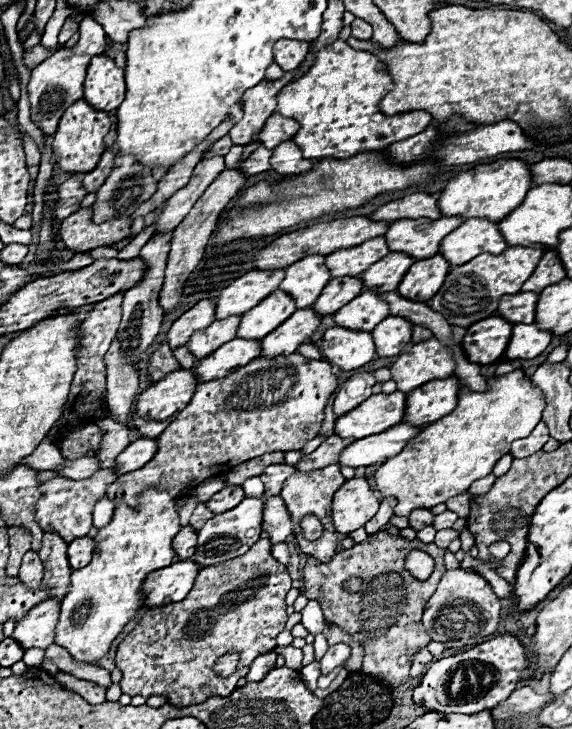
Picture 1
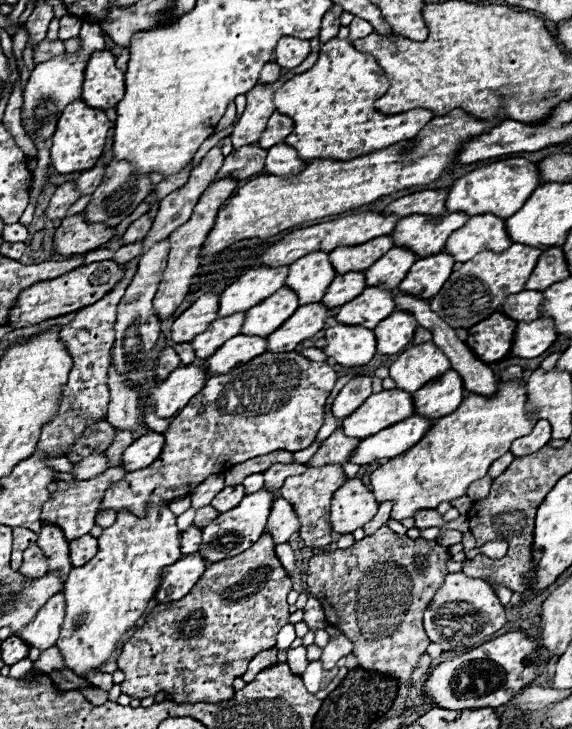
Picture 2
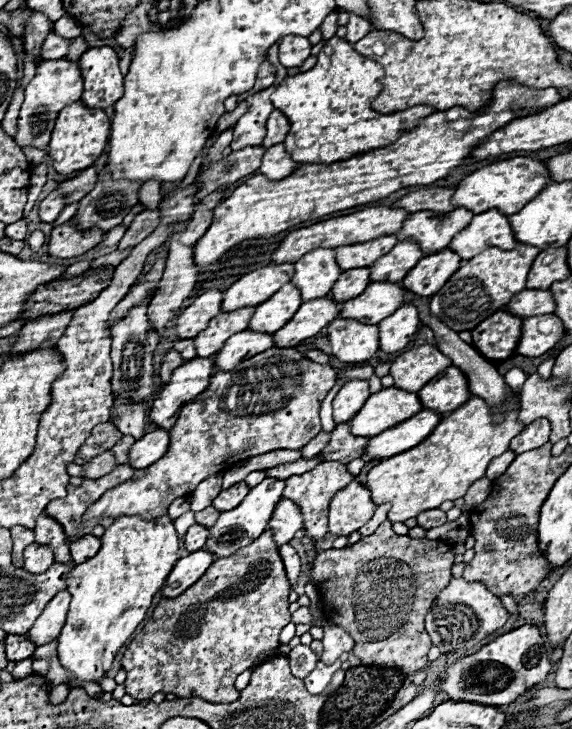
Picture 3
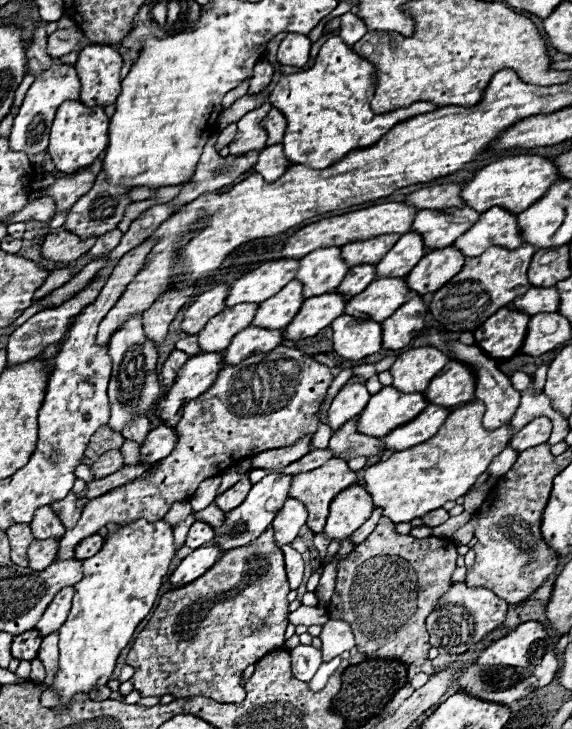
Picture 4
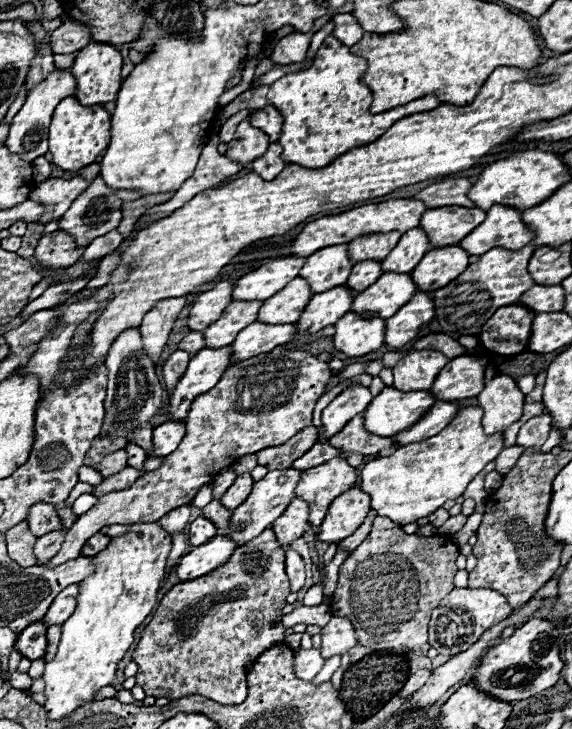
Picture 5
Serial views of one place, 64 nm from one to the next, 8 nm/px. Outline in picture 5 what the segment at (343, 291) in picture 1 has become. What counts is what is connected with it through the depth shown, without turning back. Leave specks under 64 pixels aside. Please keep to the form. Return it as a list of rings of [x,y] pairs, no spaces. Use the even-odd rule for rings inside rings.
[[[368,260],[368,262],[358,262],[354,264],[354,270],[346,282],[346,286],[354,292],[362,292],[364,288],[368,288],[372,282],[376,282],[380,276],[384,274],[382,270],[382,262],[378,260]]]

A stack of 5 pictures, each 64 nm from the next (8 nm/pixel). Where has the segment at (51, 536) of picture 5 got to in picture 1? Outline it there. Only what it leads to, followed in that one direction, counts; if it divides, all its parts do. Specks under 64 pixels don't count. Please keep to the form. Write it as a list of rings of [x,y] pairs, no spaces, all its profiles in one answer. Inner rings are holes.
[[[28,550],[28,554],[24,554],[18,578],[26,584],[26,586],[38,586],[44,574],[44,566],[40,562],[40,556],[36,550]]]

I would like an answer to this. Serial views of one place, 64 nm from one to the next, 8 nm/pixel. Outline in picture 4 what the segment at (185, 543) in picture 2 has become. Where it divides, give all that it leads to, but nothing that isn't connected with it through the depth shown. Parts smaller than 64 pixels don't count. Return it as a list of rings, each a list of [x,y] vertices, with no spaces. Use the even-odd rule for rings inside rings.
[[[196,520],[196,522],[190,526],[188,538],[186,538],[186,546],[190,546],[190,548],[204,546],[204,544],[208,544],[212,538],[214,538],[214,528],[212,528],[210,524],[206,524],[206,522]]]

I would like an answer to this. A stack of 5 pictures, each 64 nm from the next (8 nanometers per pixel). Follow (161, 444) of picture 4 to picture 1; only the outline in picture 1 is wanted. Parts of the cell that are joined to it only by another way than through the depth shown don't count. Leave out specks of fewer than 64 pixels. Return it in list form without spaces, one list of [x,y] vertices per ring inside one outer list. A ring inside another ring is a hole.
[[[138,438],[134,440],[118,458],[116,458],[116,474],[128,474],[142,466],[146,466],[156,454],[156,438]]]

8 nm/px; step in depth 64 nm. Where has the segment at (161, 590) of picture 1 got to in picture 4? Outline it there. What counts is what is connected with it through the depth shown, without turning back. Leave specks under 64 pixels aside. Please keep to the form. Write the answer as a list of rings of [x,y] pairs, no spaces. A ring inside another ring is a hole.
[[[216,544],[196,548],[192,554],[188,554],[186,558],[182,558],[182,562],[178,564],[178,568],[172,572],[172,576],[170,576],[172,588],[184,586],[184,584],[200,578],[200,576],[206,574],[222,556],[224,556],[224,550],[222,550],[220,546],[216,546]]]

